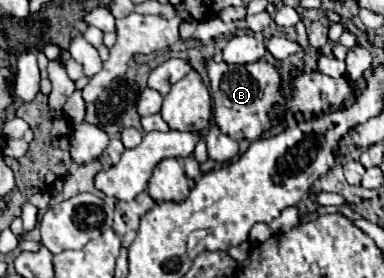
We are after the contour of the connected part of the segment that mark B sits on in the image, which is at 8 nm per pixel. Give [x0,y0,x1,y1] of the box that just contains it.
[205,60,283,140]

